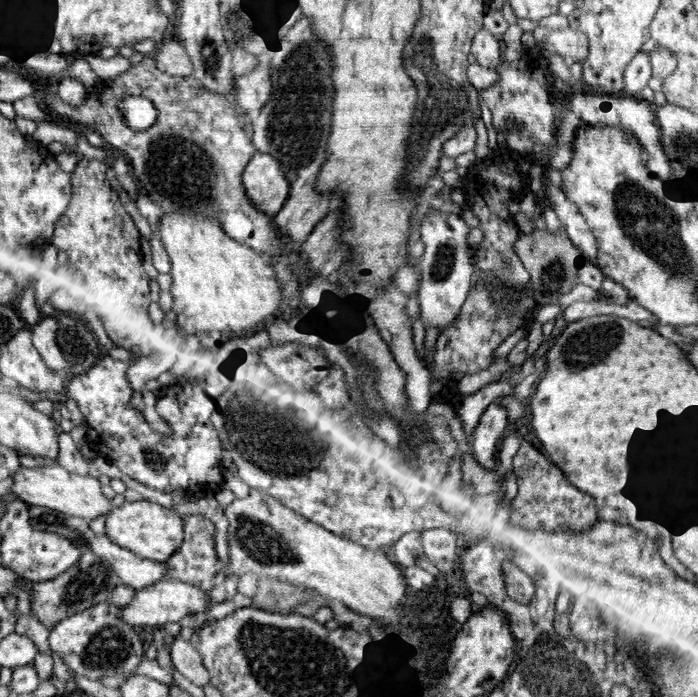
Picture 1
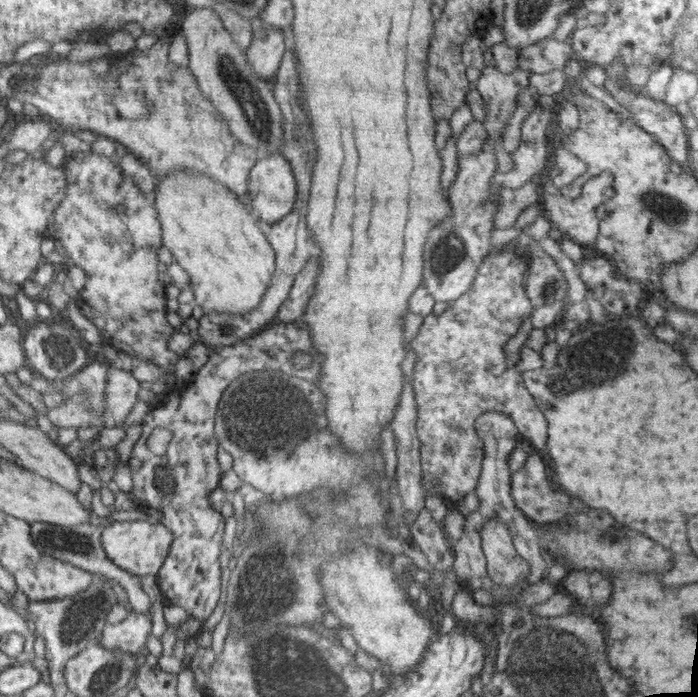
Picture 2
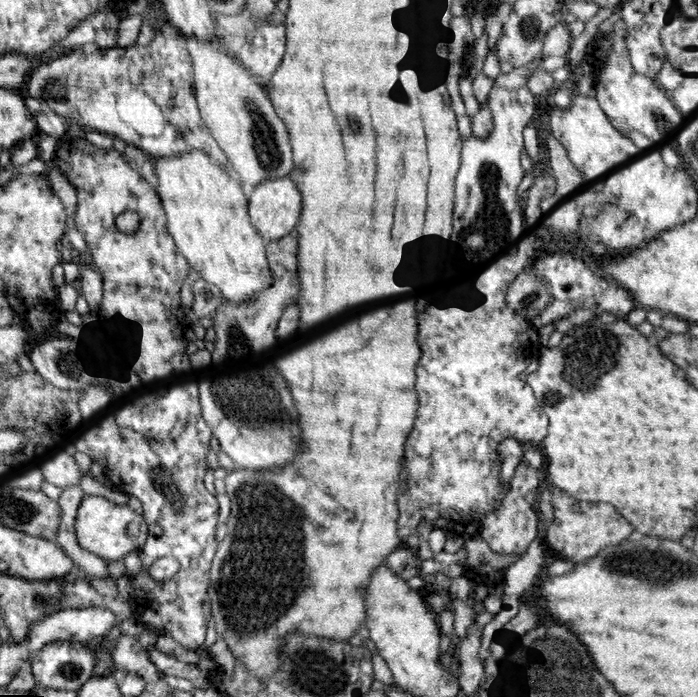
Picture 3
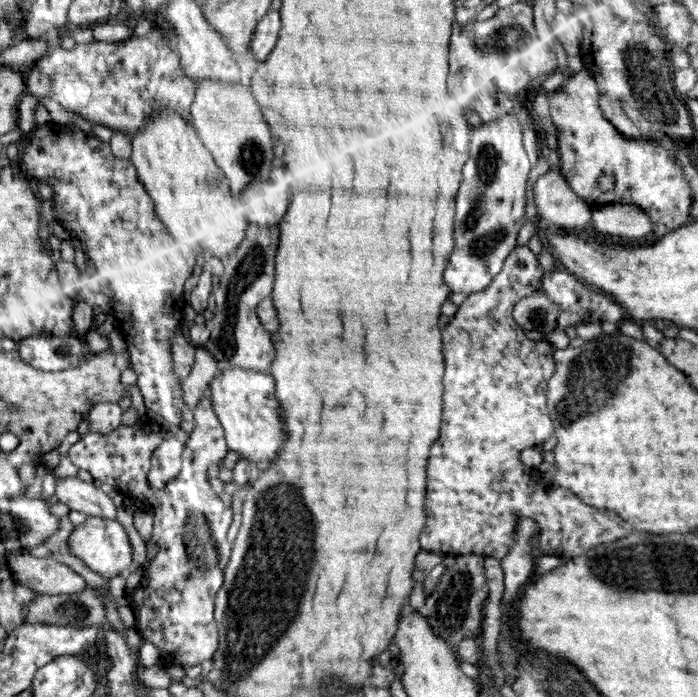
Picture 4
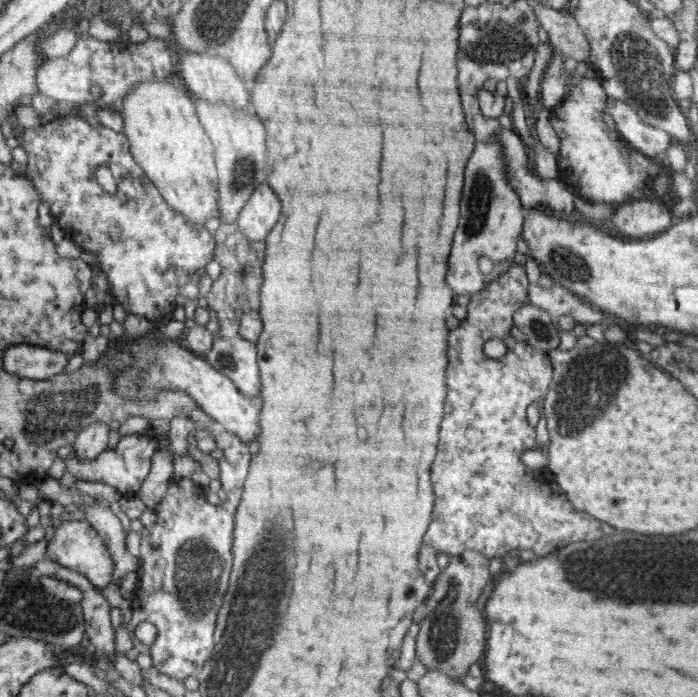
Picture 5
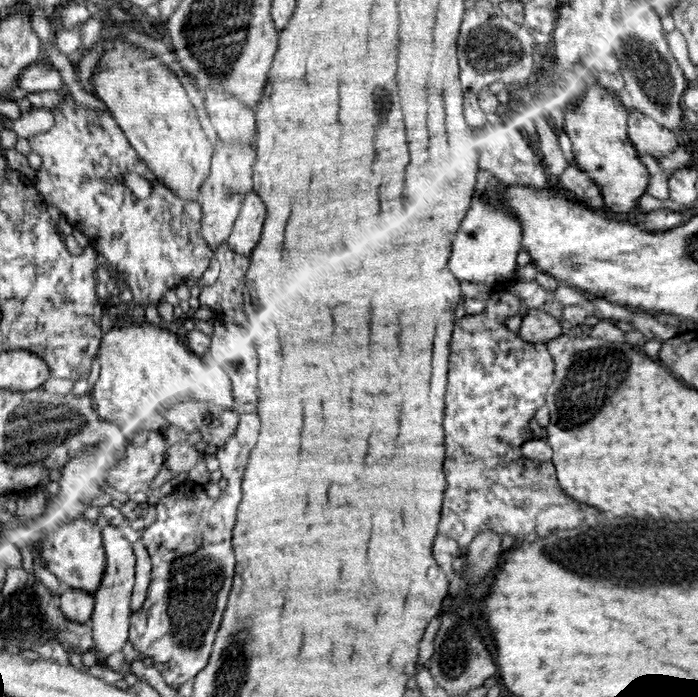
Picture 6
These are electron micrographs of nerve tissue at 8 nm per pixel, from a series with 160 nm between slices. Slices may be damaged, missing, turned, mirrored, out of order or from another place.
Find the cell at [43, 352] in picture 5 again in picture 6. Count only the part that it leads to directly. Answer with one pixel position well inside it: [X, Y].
[12, 370]

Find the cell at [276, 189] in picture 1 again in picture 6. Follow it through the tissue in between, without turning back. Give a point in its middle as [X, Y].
[247, 232]

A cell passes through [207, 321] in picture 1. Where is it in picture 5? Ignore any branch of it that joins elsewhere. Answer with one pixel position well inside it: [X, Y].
[166, 139]

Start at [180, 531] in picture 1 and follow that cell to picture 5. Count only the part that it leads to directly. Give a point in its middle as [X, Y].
[77, 545]

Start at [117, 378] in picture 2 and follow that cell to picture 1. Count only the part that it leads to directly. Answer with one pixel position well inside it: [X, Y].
[149, 368]

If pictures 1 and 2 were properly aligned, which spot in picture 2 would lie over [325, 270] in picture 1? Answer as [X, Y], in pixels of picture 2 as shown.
[334, 273]

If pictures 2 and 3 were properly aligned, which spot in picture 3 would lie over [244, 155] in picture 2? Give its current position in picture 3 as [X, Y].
[247, 165]

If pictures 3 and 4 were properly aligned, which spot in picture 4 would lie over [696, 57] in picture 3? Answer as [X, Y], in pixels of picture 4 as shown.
[693, 39]

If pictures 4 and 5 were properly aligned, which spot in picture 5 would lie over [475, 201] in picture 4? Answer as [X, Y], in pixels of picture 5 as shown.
[470, 204]

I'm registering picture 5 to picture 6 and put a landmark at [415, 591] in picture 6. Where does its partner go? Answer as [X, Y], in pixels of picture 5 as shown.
[407, 591]

